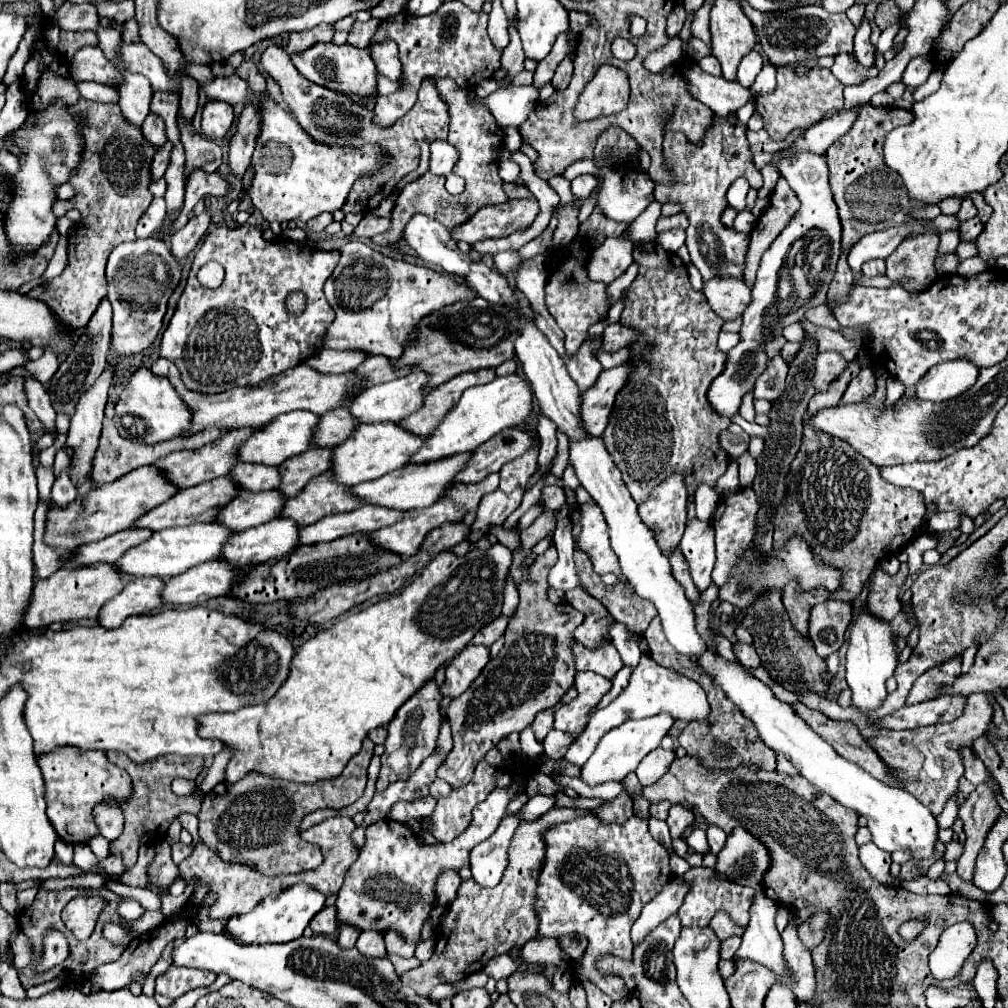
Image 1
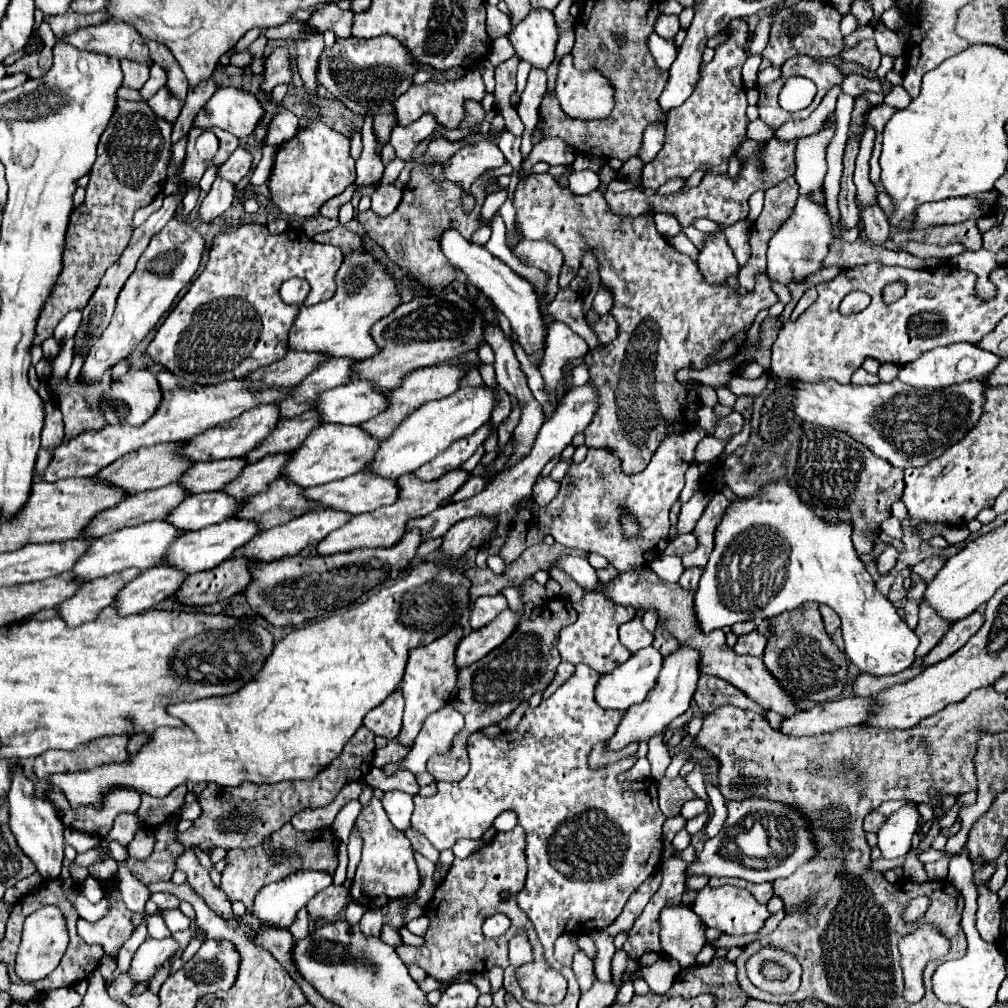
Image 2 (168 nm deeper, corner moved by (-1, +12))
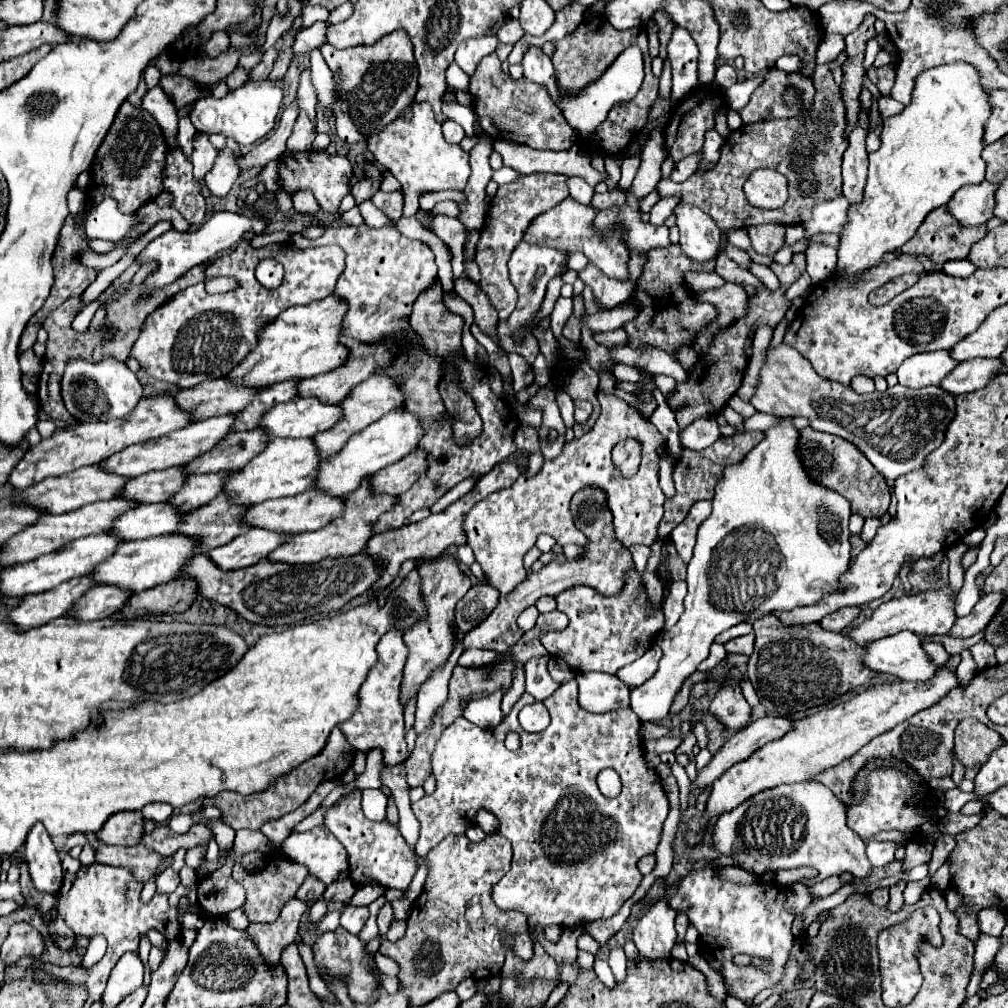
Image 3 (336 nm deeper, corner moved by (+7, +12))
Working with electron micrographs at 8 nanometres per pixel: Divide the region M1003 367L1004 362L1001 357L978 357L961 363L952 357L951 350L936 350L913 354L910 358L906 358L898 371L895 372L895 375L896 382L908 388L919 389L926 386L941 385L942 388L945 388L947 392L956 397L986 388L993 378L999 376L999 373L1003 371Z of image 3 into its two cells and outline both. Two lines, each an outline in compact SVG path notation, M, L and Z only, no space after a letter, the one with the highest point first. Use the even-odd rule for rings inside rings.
M936 350L913 354L902 362L895 372L896 382L912 389L941 385L942 380L961 364L951 355L951 350Z
M974 358L958 364L957 368L946 379L941 387L954 397L976 392L986 388L989 382L1003 371L1004 362L999 358Z

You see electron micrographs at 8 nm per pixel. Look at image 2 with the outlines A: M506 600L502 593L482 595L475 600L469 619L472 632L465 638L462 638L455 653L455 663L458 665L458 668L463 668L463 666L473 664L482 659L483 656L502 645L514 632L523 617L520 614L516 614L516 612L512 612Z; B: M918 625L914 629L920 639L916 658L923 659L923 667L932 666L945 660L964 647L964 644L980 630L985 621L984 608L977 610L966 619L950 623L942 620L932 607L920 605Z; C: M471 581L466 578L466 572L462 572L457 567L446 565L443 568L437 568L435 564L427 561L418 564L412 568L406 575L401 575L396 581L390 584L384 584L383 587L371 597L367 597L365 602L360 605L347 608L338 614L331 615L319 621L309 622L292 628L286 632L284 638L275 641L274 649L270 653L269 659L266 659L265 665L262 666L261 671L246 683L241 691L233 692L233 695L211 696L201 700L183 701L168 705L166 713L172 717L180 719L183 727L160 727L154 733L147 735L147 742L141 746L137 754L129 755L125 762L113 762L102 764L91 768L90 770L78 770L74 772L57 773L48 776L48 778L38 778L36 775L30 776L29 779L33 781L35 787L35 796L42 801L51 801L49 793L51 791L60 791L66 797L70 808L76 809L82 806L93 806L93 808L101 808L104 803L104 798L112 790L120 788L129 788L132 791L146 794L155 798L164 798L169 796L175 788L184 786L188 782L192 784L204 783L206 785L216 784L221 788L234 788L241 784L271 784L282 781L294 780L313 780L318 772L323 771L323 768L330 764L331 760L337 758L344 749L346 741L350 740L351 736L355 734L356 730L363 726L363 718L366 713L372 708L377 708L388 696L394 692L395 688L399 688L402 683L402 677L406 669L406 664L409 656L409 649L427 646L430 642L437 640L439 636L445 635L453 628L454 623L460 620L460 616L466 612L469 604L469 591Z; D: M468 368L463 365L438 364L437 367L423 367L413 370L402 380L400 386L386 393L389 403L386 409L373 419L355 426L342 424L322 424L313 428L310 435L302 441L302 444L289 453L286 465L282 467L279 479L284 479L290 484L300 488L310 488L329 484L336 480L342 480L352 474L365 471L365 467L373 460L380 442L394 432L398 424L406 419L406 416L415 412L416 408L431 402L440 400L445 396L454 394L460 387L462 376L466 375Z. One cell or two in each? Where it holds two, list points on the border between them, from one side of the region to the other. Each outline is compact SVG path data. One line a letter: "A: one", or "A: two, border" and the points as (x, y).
A: two, border (508, 608), (506, 607), (484, 626), (472, 630)
B: two, border (953, 623), (927, 652), (924, 658)
C: one
D: two, border (358, 425), (369, 434), (380, 441)

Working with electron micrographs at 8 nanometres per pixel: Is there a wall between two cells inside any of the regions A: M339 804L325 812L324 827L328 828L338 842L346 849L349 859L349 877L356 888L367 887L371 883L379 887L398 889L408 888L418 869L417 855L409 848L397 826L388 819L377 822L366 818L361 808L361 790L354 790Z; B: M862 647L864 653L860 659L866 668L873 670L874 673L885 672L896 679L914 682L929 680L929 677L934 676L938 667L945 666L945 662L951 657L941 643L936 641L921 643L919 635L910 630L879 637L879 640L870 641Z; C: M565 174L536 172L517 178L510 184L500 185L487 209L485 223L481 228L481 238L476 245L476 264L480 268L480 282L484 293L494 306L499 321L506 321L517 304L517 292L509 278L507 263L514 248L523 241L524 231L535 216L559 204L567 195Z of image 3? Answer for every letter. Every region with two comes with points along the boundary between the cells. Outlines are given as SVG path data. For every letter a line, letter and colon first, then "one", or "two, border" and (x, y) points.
A: one
B: two, border (923, 643), (923, 651), (939, 666)
C: one

